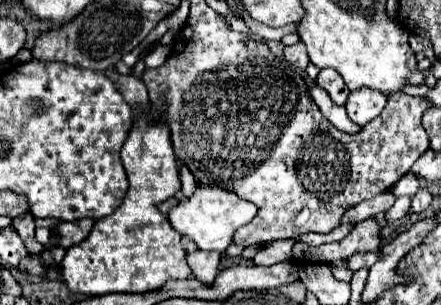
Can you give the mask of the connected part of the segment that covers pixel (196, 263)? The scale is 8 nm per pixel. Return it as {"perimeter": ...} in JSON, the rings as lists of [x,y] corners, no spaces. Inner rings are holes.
{"perimeter":[[[193,251],[187,255],[187,263],[195,275],[195,279],[203,281],[203,283],[213,283],[215,275],[217,275],[217,267],[219,267],[219,259],[221,259],[221,253],[217,251]]]}

